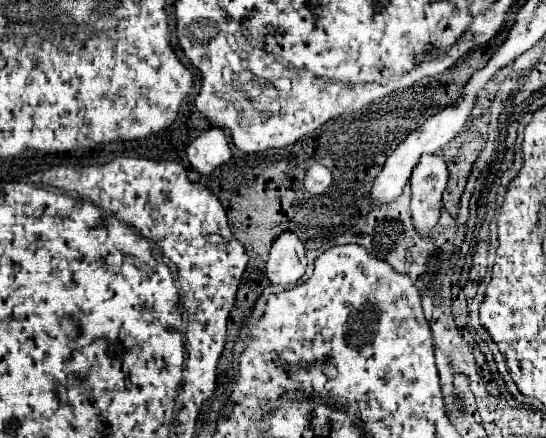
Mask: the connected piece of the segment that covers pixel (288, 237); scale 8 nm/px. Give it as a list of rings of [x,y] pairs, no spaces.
[[[283,232],[269,252],[265,274],[271,284],[289,286],[295,284],[305,274],[305,246],[293,232]]]

